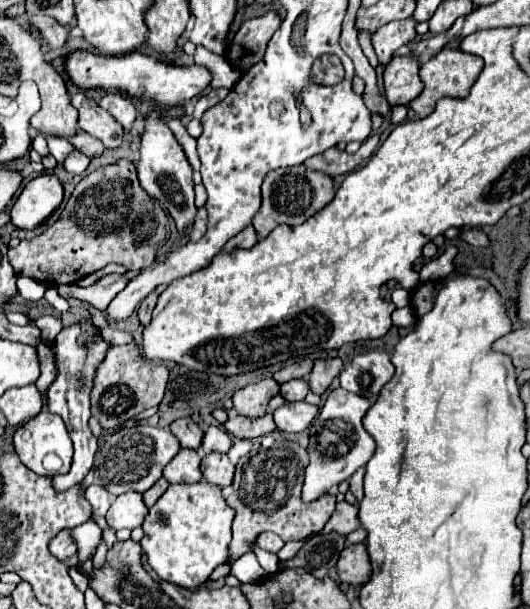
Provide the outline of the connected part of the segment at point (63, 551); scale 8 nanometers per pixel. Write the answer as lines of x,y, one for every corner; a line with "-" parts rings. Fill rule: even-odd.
68,529
60,531
56,535
56,539
52,539
52,543
50,543
50,551
52,551
52,555
56,555
62,561
72,557
76,553
76,543
72,539
72,533

